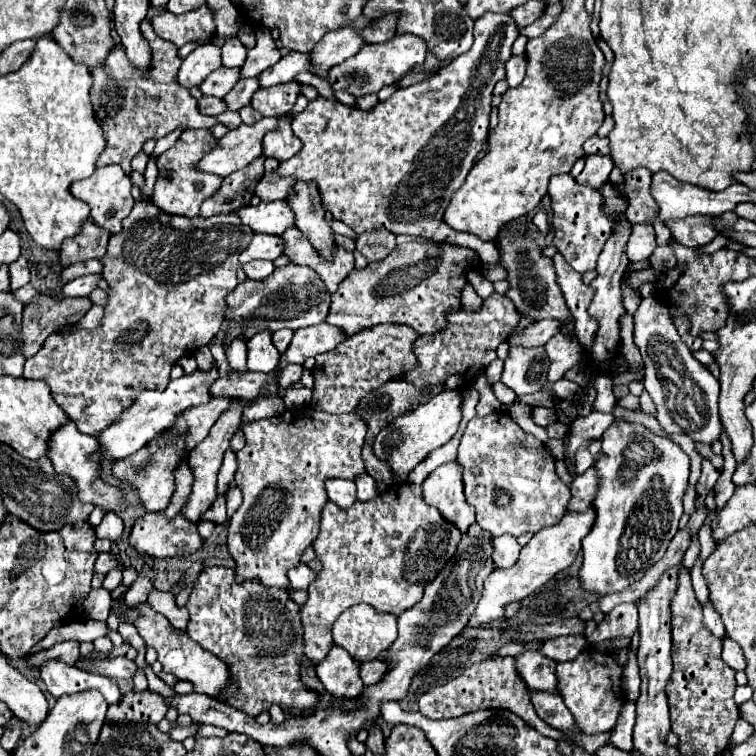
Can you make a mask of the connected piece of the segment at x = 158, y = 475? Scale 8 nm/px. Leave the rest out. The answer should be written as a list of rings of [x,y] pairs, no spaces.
[[[212,398],[208,404],[204,404],[200,408],[188,408],[188,412],[184,412],[176,420],[176,424],[168,432],[164,432],[160,438],[152,440],[150,444],[140,448],[136,454],[130,454],[130,456],[118,460],[112,468],[114,476],[122,478],[122,480],[126,480],[138,488],[140,500],[148,512],[162,512],[168,506],[170,496],[174,492],[172,472],[174,472],[176,464],[180,462],[182,454],[206,438],[208,430],[218,420],[218,416],[228,408],[228,404],[230,404],[228,398]]]

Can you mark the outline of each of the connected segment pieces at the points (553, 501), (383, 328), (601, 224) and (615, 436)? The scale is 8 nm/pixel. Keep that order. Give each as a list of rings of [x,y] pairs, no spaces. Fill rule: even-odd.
[[[506,412],[474,416],[460,440],[458,462],[464,466],[464,494],[476,508],[476,522],[492,536],[538,532],[568,512],[570,488],[556,474],[556,460],[544,442],[524,432]]]
[[[376,324],[368,330],[356,332],[356,336],[350,336],[338,348],[318,354],[316,366],[312,370],[312,404],[318,410],[326,410],[332,414],[352,412],[358,402],[368,396],[370,390],[416,368],[418,360],[414,354],[414,342],[418,336],[420,334],[416,334],[414,328],[408,328],[406,324]]]
[[[570,174],[552,176],[548,194],[552,198],[552,210],[554,210],[552,246],[566,258],[566,262],[576,272],[582,274],[582,272],[594,270],[598,254],[602,252],[604,242],[608,240],[608,236],[612,234],[612,228],[616,226],[616,216],[608,216],[608,212],[604,212],[604,200],[598,190],[576,184],[576,180]]]
[[[614,422],[604,432],[602,452],[606,454],[606,458],[600,458],[594,464],[600,476],[600,488],[592,502],[592,506],[596,508],[596,522],[590,534],[582,540],[584,562],[578,570],[578,580],[584,592],[608,596],[626,590],[632,582],[640,580],[646,570],[652,568],[666,554],[670,540],[678,532],[678,520],[684,514],[682,498],[688,486],[690,458],[672,440],[652,434],[642,424],[630,422]]]

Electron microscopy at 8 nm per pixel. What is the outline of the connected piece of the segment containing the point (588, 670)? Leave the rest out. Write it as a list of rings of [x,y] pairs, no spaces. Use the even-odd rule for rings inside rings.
[[[588,648],[578,658],[570,662],[560,662],[556,668],[556,676],[560,682],[558,690],[568,710],[574,714],[578,728],[584,734],[600,734],[616,726],[616,720],[624,704],[622,688],[620,688],[622,666],[616,666],[610,654],[598,654],[598,650]]]

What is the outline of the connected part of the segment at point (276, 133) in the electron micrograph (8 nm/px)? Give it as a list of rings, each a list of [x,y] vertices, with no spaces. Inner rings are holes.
[[[280,118],[278,128],[264,136],[262,146],[264,146],[264,156],[272,156],[272,158],[284,162],[284,160],[292,158],[302,148],[302,142],[300,142],[300,138],[294,136],[288,120]]]

